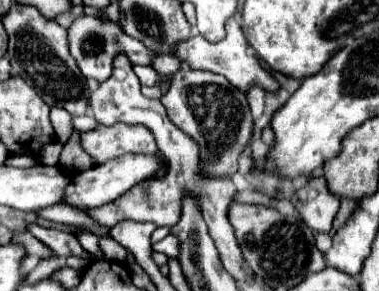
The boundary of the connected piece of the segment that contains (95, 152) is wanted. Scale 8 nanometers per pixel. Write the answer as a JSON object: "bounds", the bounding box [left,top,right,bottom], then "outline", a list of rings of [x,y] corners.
{"bounds":[81,123,159,164],"outline":[[[115,123],[111,127],[99,125],[95,131],[81,133],[83,149],[95,159],[96,164],[111,161],[125,153],[159,155],[157,143],[143,125]]]}

